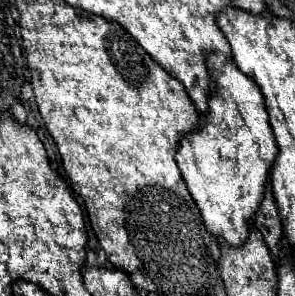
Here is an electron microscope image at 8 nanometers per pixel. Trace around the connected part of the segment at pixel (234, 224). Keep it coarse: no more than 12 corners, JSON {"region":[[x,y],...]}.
{"region":[[210,56],[176,162],[212,236],[242,246],[278,156],[264,96]]}

